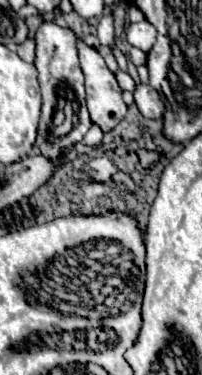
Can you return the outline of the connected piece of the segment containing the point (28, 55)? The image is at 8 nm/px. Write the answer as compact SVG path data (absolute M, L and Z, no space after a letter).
M30 33L28 39L16 47L16 53L18 53L24 61L30 61L30 63L34 61L34 33Z

